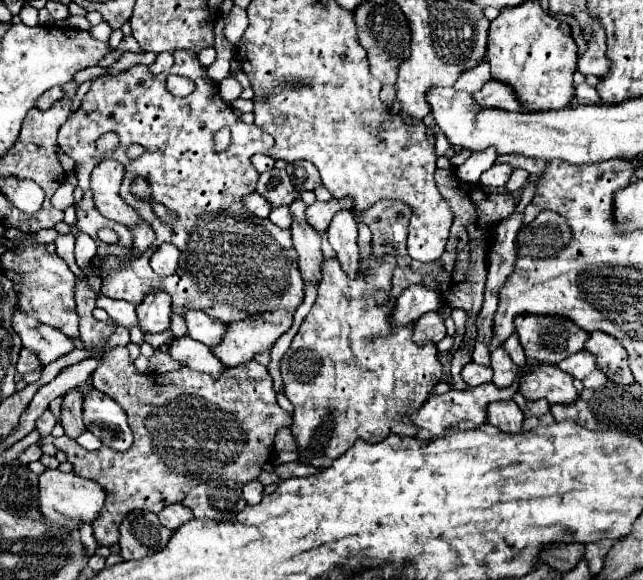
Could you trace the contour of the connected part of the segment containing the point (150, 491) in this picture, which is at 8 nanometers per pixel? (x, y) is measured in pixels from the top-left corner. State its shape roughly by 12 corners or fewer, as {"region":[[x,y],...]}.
{"region":[[105,351],[93,387],[135,443],[47,435],[107,501],[93,533],[249,483],[291,427],[267,367],[141,375]]}

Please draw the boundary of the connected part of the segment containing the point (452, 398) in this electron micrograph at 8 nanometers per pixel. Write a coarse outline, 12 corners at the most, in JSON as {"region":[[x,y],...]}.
{"region":[[485,383],[431,395],[411,413],[417,427],[443,435],[461,421],[487,423],[487,405],[519,391]]}

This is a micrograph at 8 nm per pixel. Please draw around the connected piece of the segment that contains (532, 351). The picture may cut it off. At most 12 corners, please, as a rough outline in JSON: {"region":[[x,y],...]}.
{"region":[[517,315],[527,359],[557,365],[589,333],[571,319]]}

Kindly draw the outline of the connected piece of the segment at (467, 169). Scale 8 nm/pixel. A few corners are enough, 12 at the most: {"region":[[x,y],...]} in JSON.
{"region":[[497,151],[471,153],[457,167],[457,177],[465,183],[479,183],[497,159]]}

